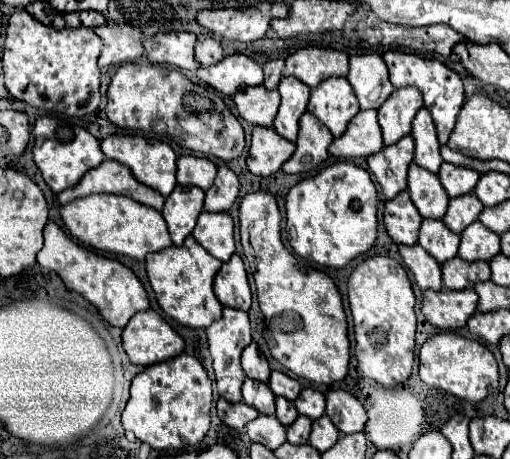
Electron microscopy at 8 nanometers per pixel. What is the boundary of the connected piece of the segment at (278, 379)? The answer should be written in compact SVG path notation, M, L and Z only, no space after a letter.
M272 371L270 381L268 381L268 387L272 389L272 393L274 393L276 397L284 397L284 399L288 399L288 401L294 401L294 399L298 397L300 389L302 389L296 379L288 377L288 375L282 373L282 371Z

